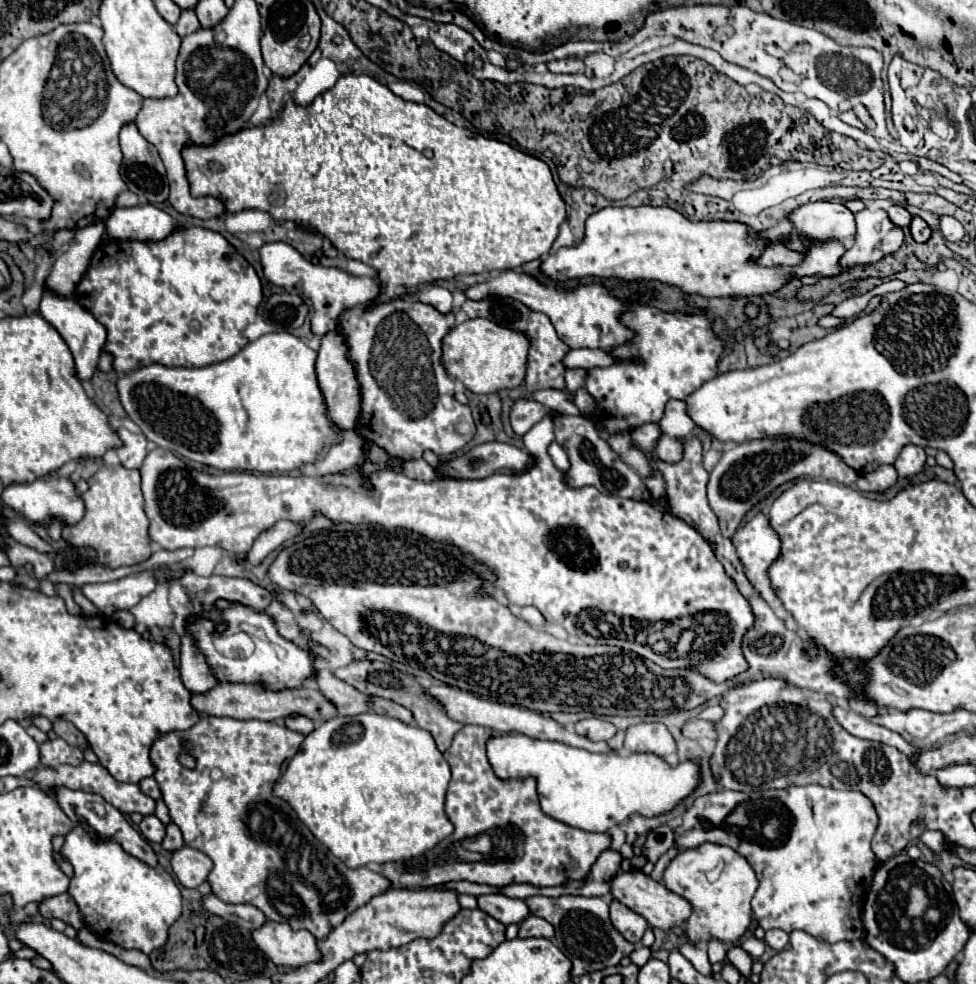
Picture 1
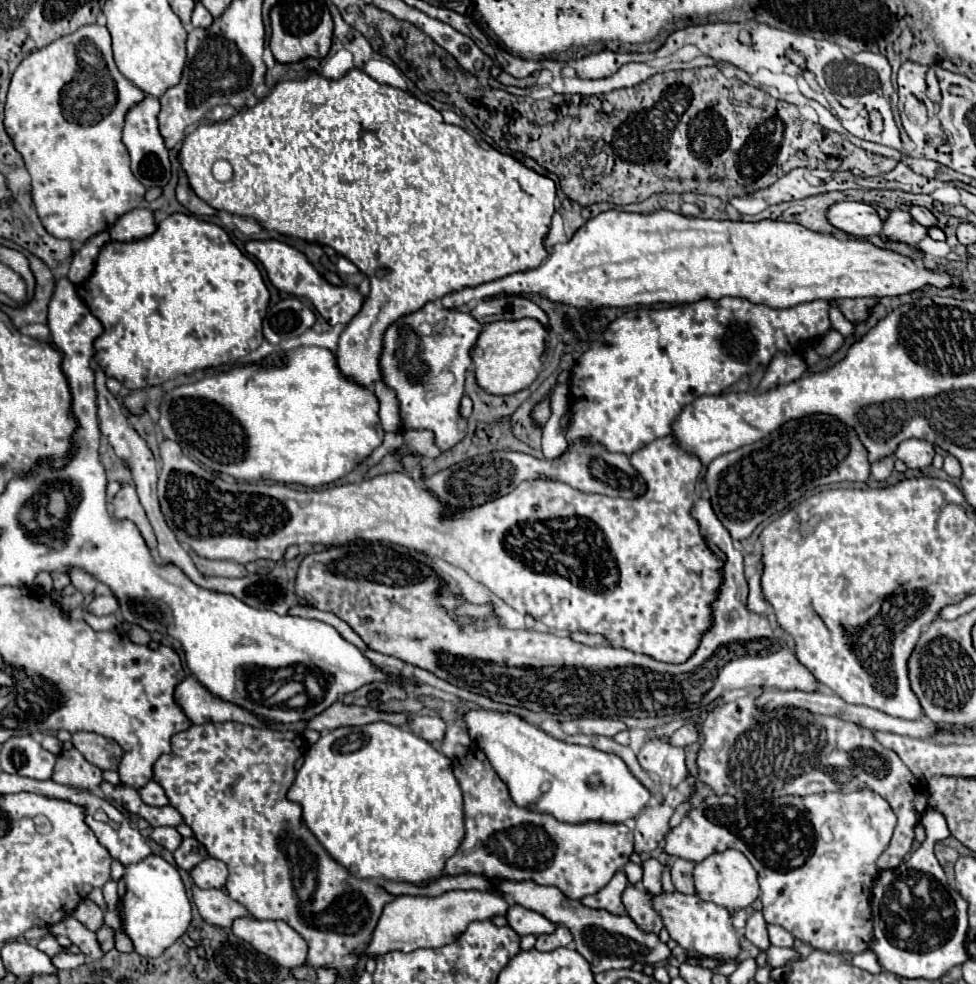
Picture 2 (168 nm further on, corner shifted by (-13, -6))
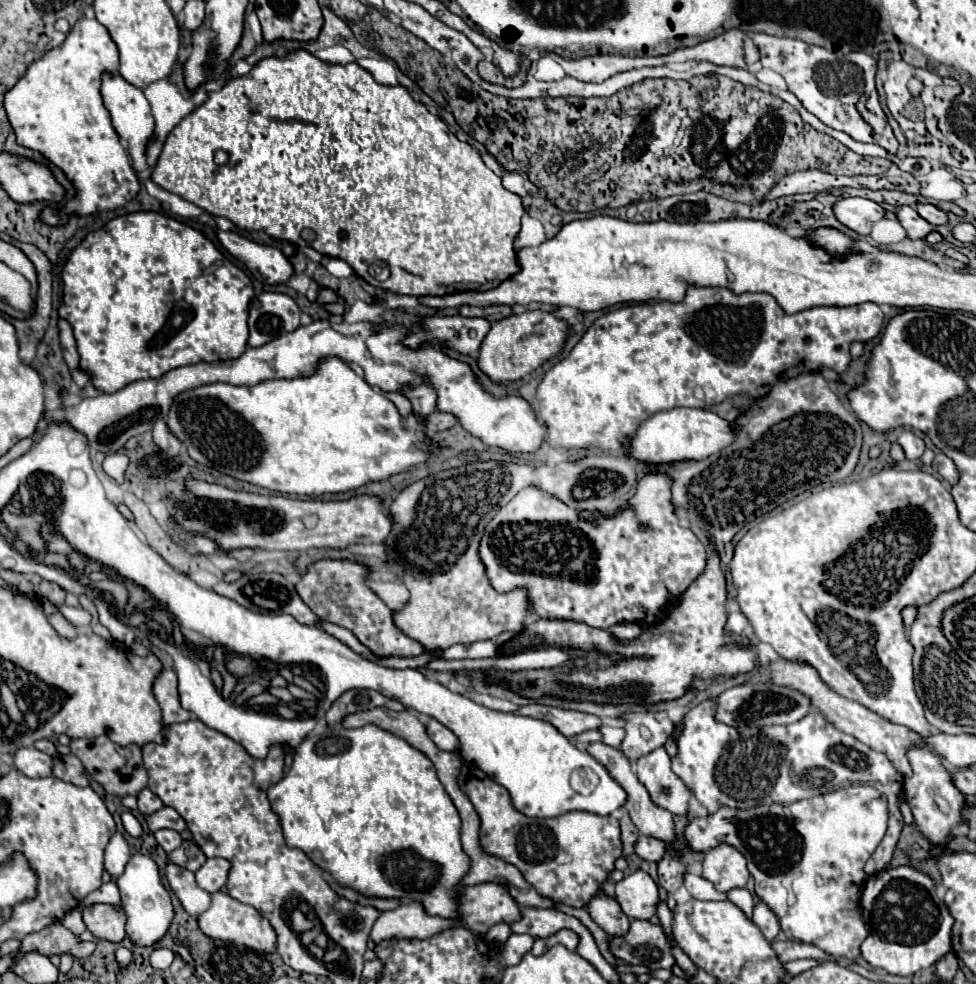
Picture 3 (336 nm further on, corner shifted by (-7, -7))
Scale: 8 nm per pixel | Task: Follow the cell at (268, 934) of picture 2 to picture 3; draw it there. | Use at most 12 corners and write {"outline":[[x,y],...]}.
{"outline":[[224,892],[198,918],[200,930],[256,952],[276,952],[266,916]]}

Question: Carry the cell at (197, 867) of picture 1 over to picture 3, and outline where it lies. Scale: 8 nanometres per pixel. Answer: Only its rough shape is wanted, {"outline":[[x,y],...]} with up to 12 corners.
{"outline":[[208,858],[196,872],[196,882],[206,892],[218,892],[228,878],[224,858]]}

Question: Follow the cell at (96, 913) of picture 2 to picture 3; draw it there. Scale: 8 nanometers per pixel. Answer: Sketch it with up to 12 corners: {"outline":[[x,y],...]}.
{"outline":[[108,904],[82,910],[86,928],[100,940],[122,942],[124,910]]}

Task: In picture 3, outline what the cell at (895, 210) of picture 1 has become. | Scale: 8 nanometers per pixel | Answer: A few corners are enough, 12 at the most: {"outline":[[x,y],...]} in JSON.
{"outline":[[918,204],[926,222],[940,226],[948,222],[946,212],[932,204]]}

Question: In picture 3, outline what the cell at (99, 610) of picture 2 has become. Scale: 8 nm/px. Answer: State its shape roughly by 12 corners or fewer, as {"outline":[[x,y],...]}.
{"outline":[[58,606],[74,626],[88,626],[92,616],[80,606]]}

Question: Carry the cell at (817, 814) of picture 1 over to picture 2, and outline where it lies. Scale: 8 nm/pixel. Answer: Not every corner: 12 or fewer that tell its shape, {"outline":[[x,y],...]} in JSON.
{"outline":[[862,789],[748,805],[708,795],[666,833],[742,851],[766,923],[872,945],[896,815]]}

